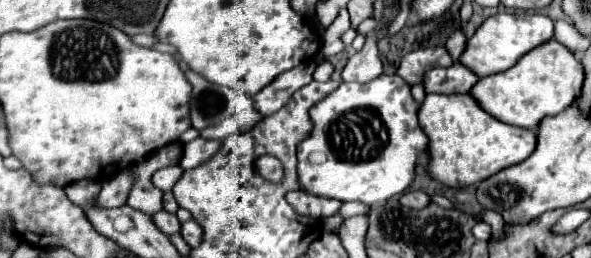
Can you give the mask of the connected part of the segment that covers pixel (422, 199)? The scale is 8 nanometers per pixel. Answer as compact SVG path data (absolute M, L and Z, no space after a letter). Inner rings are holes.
M412 190L412 192L406 192L400 196L400 202L412 210L422 210L422 206L428 206L428 196L420 190Z

